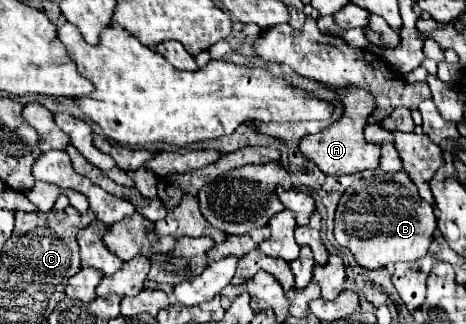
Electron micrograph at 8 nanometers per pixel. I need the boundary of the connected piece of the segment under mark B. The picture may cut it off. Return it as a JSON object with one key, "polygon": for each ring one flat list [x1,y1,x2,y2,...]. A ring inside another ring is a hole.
{"polygon":[[405,172,379,174,377,186,349,186,335,212,337,244,349,248,357,264,367,270,377,270,391,262,413,262,423,258,433,240,435,226,437,218,433,214,433,206,421,200,417,186,409,176,405,176]]}

